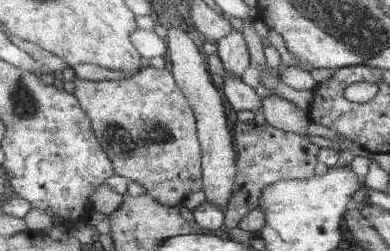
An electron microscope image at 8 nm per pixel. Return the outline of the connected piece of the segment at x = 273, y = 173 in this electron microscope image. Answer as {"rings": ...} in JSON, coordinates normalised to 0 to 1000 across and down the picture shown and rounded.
{"rings":[[[651,482],[610,490],[605,530],[610,538],[600,538],[597,554],[608,566],[610,701],[577,849],[577,900],[595,912],[615,904],[615,880],[641,841],[667,829],[672,769],[687,737],[723,713],[805,701],[815,657],[815,610],[823,594],[769,534],[708,514],[687,490],[679,498],[656,498]]]}

